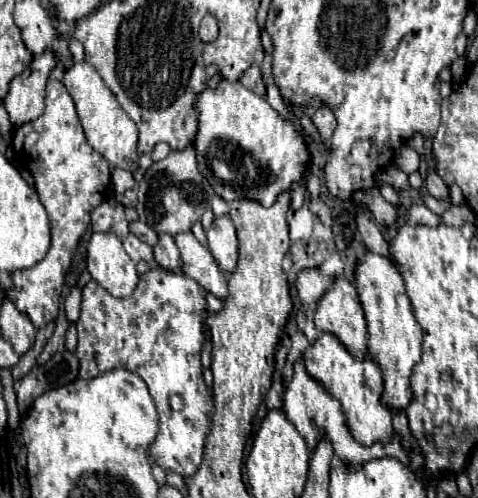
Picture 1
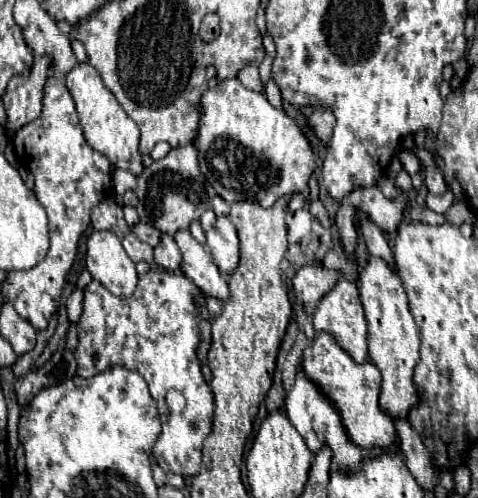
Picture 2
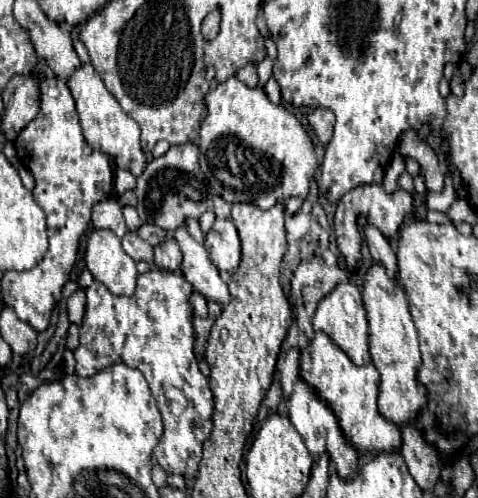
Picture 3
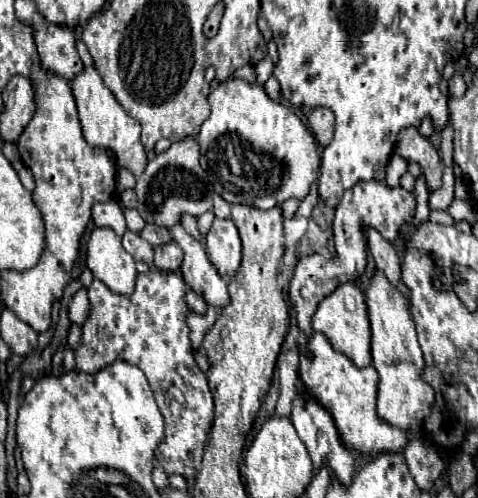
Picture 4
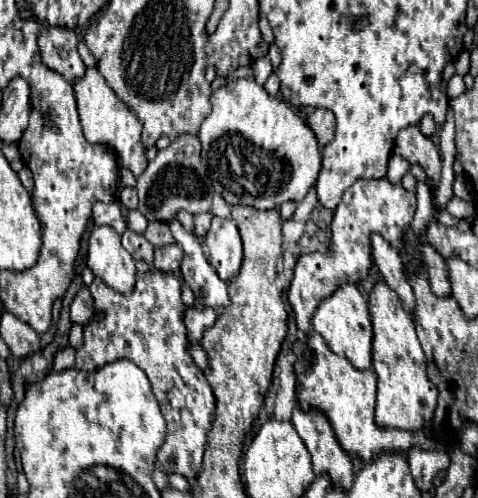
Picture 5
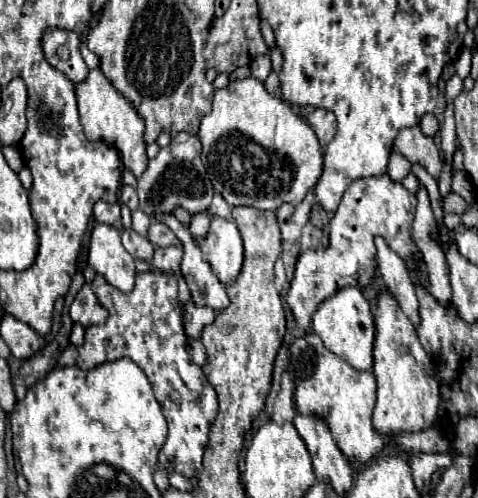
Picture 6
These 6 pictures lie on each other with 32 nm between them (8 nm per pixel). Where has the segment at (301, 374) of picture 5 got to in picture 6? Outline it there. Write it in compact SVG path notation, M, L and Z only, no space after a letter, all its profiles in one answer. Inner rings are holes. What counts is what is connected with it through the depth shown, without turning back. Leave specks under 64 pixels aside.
M308 332L304 338L296 338L290 346L290 374L294 380L294 402L296 410L302 414L318 414L326 420L332 430L332 436L338 448L350 458L358 462L370 462L384 446L398 446L406 452L420 450L420 452L448 452L450 442L442 436L442 432L432 426L428 430L416 434L398 434L398 436L384 436L372 426L372 410L376 404L376 378L373 368L360 371L352 368L344 358L332 354L322 338L314 332Z

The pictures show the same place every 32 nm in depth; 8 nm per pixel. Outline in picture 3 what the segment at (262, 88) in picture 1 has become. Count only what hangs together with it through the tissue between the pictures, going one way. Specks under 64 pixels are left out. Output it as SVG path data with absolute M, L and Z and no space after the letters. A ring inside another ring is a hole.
M248 64L248 66L240 68L238 74L236 74L236 78L240 82L244 82L246 86L250 86L250 88L260 88L260 84L258 84L258 72L256 72L254 64Z

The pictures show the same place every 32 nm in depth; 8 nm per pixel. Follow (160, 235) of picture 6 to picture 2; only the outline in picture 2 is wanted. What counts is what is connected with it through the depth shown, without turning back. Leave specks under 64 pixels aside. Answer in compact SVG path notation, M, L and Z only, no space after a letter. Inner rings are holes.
M134 224L132 226L132 232L142 240L142 242L146 242L146 244L150 244L150 246L156 246L158 242L160 242L160 230L156 230L156 228L152 228L150 224Z

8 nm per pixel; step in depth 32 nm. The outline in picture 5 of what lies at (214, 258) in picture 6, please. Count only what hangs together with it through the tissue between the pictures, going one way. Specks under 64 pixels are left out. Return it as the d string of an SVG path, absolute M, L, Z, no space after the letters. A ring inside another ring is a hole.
M216 218L202 240L208 262L216 268L222 280L232 280L242 264L242 242L238 228L232 220Z

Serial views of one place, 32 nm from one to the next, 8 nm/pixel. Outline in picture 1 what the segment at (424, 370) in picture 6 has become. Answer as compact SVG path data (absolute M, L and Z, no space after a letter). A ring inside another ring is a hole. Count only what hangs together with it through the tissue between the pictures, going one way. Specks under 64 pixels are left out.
M364 250L364 256L354 266L354 278L368 322L368 352L378 362L384 374L382 400L390 408L406 408L412 400L410 374L422 356L422 328L418 326L412 312L400 266L390 256L380 256Z

